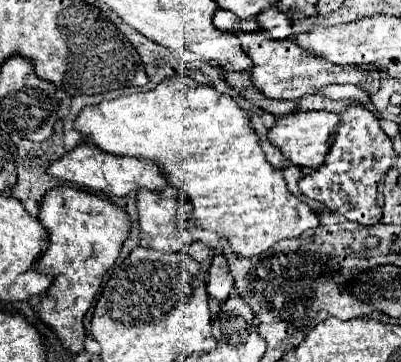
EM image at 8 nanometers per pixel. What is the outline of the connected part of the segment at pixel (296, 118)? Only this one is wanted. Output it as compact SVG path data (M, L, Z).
M294 110L290 114L280 116L280 120L274 122L274 126L268 130L270 144L278 146L286 160L290 160L296 166L304 168L316 168L322 164L326 156L326 148L330 148L330 138L334 138L334 128L338 124L338 114L326 112L326 110Z

